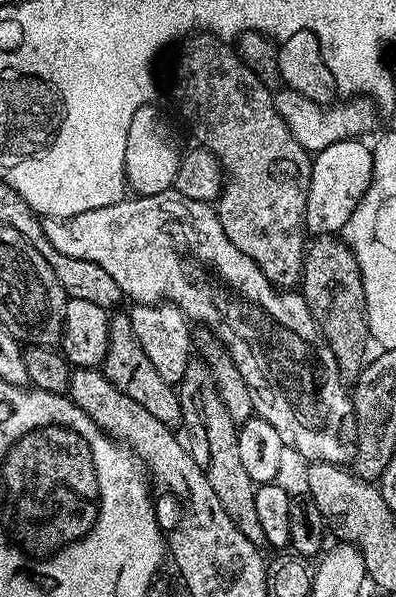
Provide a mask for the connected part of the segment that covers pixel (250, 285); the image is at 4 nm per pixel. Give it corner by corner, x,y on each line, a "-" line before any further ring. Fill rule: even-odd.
170,189
163,193
155,193
154,195
126,197
119,200
118,203
95,205
87,213
79,213
75,217
45,219
43,226
47,241
51,241
51,245
55,245
55,249
59,249
59,253
63,253
67,257
75,257
79,261
91,261
91,265
99,265
99,269
104,269
114,279
115,285
119,285
121,294
126,300
133,299
129,301
132,301
134,304
173,303
183,312
186,319
211,332
224,345
227,353
231,353
231,361
235,361
235,366
239,368
243,381
247,381
247,389
253,395
253,410
256,418
267,421
267,425
271,425
271,429
275,429
275,433
279,433
282,448
289,450
290,447
295,454
302,455
303,458
307,459
306,461
345,465
352,460
355,454
355,443
353,440
355,432
352,431
351,425
357,425
357,417
353,413
353,396
346,380
342,379
339,373
339,367
331,353
331,349
327,345
327,341
318,332
315,321
311,317
311,309
307,305
307,301
296,290
281,290
274,287
271,281
267,281
263,269
259,269
259,265
255,265
255,261
251,261
251,257
247,257
247,253
239,253
239,249
235,249
235,245
231,245
227,233
223,233
223,225
219,225
219,217
216,210
210,204
203,201
191,201
187,197
183,197
175,189
-
273,407
275,407
275,411
281,409
283,413
299,413
299,415
305,413
313,421
309,421
309,429
303,431
303,435
301,435
301,429
295,435
287,435
287,431
283,431
279,427
279,423
275,421

